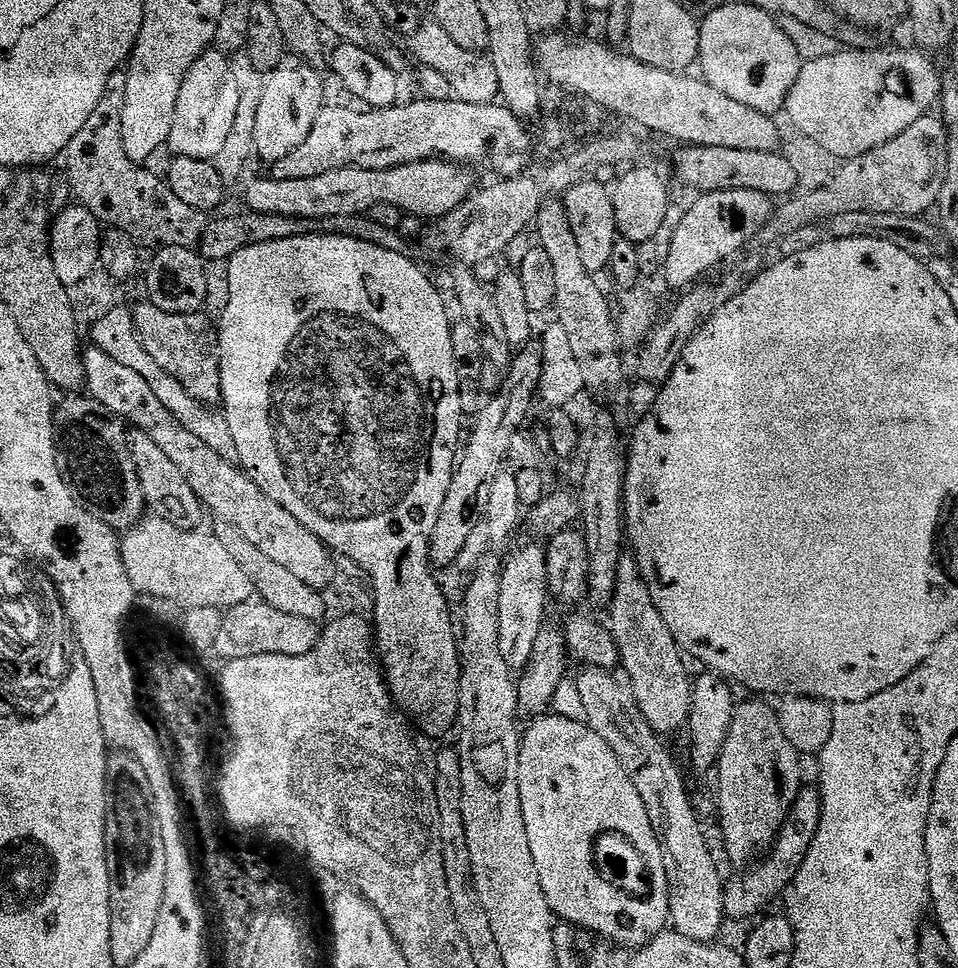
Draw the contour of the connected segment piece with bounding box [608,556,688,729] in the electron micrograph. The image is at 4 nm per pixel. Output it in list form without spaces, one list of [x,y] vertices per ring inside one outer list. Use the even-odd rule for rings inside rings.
[[[623,557],[616,569],[614,595],[609,603],[614,611],[614,630],[618,638],[617,650],[624,652],[624,660],[634,680],[634,690],[656,728],[671,728],[674,722],[684,719],[687,711],[688,688],[674,650],[674,644],[652,608],[649,587],[640,578],[640,569],[631,557]]]

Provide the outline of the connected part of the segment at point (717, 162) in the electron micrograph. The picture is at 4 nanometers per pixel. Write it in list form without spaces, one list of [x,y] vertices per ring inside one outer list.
[[[684,146],[679,149],[680,157],[676,160],[676,172],[697,193],[721,192],[731,188],[747,187],[762,194],[786,195],[795,193],[798,177],[787,155],[775,152],[755,152],[754,150],[726,150],[722,146]]]

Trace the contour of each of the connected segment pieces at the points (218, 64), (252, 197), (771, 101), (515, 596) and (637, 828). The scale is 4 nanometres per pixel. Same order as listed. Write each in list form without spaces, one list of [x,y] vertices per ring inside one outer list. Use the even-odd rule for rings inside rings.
[[[220,55],[204,57],[200,64],[194,64],[188,77],[182,82],[182,90],[178,94],[178,110],[174,114],[174,126],[166,145],[167,151],[172,151],[173,157],[215,161],[239,112],[242,87],[232,68],[233,61],[220,59]]]
[[[445,159],[416,161],[384,170],[357,167],[330,170],[317,177],[278,181],[271,178],[256,180],[248,188],[248,204],[261,217],[266,214],[290,216],[293,220],[315,220],[331,216],[362,216],[371,208],[389,204],[412,216],[425,216],[432,222],[450,214],[474,192],[472,176],[467,167]]]
[[[756,5],[745,7],[723,7],[707,13],[700,24],[700,55],[698,68],[701,68],[703,79],[710,86],[720,88],[722,94],[734,98],[734,102],[742,102],[742,106],[750,106],[750,110],[758,110],[762,114],[775,117],[776,112],[785,111],[788,95],[796,79],[800,77],[802,59],[794,41],[780,24],[776,16],[771,16]]]
[[[528,542],[525,548],[518,549],[509,560],[505,559],[500,570],[498,650],[502,654],[502,662],[506,662],[508,668],[522,670],[527,665],[549,605],[545,555],[537,551],[536,542]]]
[[[555,714],[541,715],[531,722],[533,724],[523,729],[520,738],[518,790],[526,826],[526,842],[530,844],[530,858],[534,870],[538,872],[538,882],[546,894],[546,902],[561,921],[583,928],[623,949],[637,949],[664,931],[664,911],[668,906],[658,904],[658,910],[656,906],[644,906],[642,902],[652,898],[646,888],[642,894],[632,890],[622,892],[622,888],[606,882],[599,876],[594,850],[597,837],[603,833],[624,836],[638,854],[648,858],[654,854],[654,850],[660,849],[656,831],[642,802],[642,794],[638,794],[626,770],[622,770],[614,750],[610,750],[610,746],[606,746],[606,742],[602,742],[602,738],[598,738],[587,723]]]

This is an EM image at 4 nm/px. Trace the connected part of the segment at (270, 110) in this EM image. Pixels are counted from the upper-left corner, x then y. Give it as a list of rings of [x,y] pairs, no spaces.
[[[295,54],[284,58],[280,65],[267,77],[264,92],[257,106],[252,146],[255,155],[269,165],[286,158],[310,137],[319,112],[326,107],[324,80],[311,68],[307,59]]]

